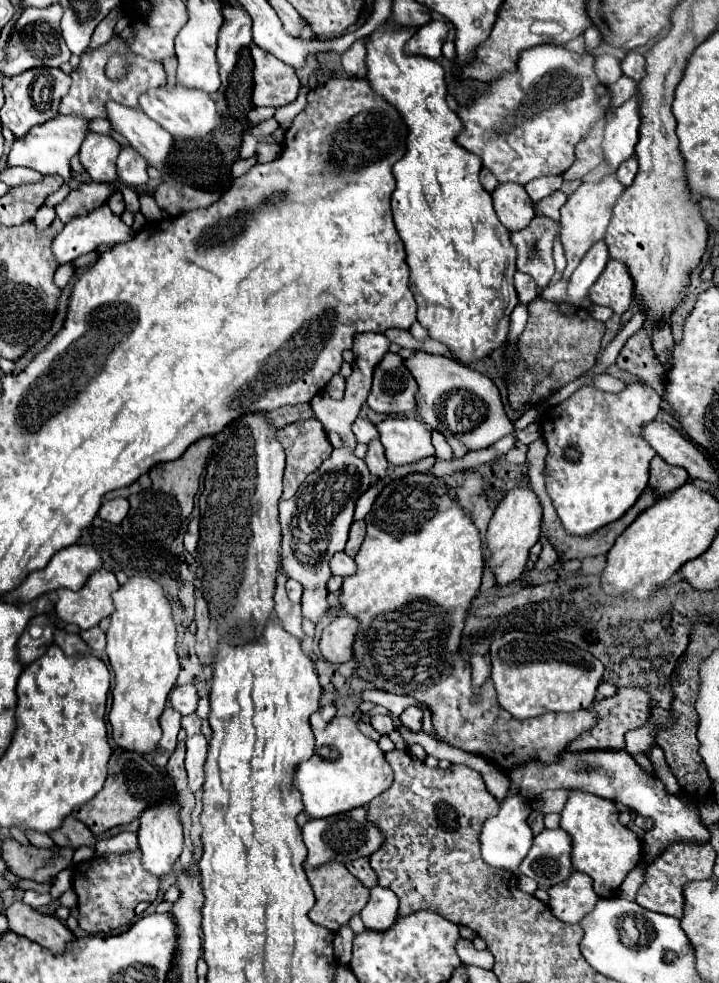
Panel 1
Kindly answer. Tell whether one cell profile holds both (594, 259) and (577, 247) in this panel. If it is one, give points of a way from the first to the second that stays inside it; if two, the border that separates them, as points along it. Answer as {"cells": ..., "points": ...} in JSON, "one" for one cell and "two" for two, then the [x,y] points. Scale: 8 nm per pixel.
{"cells":"two","points":[[569,280],[576,267],[580,264],[580,261],[584,258],[584,255],[592,248],[592,245],[596,241],[605,240]]}

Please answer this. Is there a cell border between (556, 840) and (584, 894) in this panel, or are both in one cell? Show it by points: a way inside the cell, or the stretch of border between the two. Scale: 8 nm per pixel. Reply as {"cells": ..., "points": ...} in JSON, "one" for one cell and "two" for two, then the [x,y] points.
{"cells":"two","points":[[549,889],[550,887],[553,887],[554,885],[557,885],[558,883],[561,883],[562,881],[569,879],[573,871]]}

